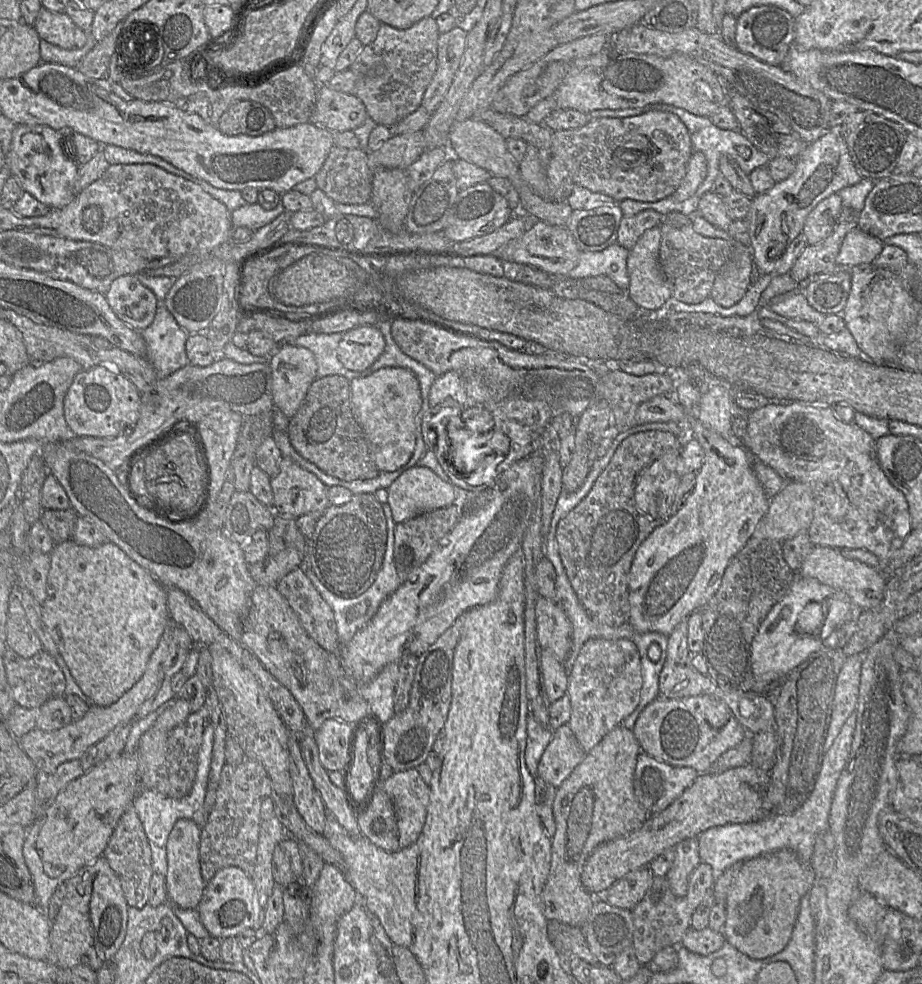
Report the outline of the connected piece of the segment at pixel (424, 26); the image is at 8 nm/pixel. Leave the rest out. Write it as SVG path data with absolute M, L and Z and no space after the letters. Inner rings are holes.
M431 16L407 29L381 23L375 40L362 47L349 69L356 75L354 95L363 102L368 116L375 123L395 127L421 105L423 94L436 71L439 34L437 23ZM376 66L384 66L384 73L367 75Z

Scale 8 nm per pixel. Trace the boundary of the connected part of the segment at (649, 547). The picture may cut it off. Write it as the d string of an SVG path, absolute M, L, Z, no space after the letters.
M658 395L637 408L633 427L653 422L688 422L704 451L703 464L697 471L692 493L677 513L655 528L641 543L629 573L628 623L638 632L659 632L669 636L681 621L702 608L718 590L729 562L746 545L767 513L770 498L753 471L753 461L758 458L743 445L732 445L706 427L695 413L687 412L670 395Z

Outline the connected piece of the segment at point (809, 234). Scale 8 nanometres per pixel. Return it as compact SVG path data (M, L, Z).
M838 193L820 201L808 214L803 234L808 245L815 245L829 237L842 210L843 202Z

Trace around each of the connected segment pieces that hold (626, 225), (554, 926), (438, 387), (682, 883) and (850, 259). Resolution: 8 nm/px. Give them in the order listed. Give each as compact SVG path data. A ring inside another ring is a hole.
M645 209L632 216L624 216L619 225L617 243L631 250L646 230L659 226L662 221L663 216L653 209Z
M549 920L547 933L557 952L564 958L578 957L589 964L599 964L598 959L590 951L581 927Z
M455 371L437 376L429 392L430 408L443 402L446 398L453 398L462 407L472 404L466 393L462 377Z
M687 838L675 846L674 860L666 878L676 897L684 897L687 894L690 875L701 862L697 839Z
M857 227L845 236L836 264L842 267L873 265L884 245L884 241Z

